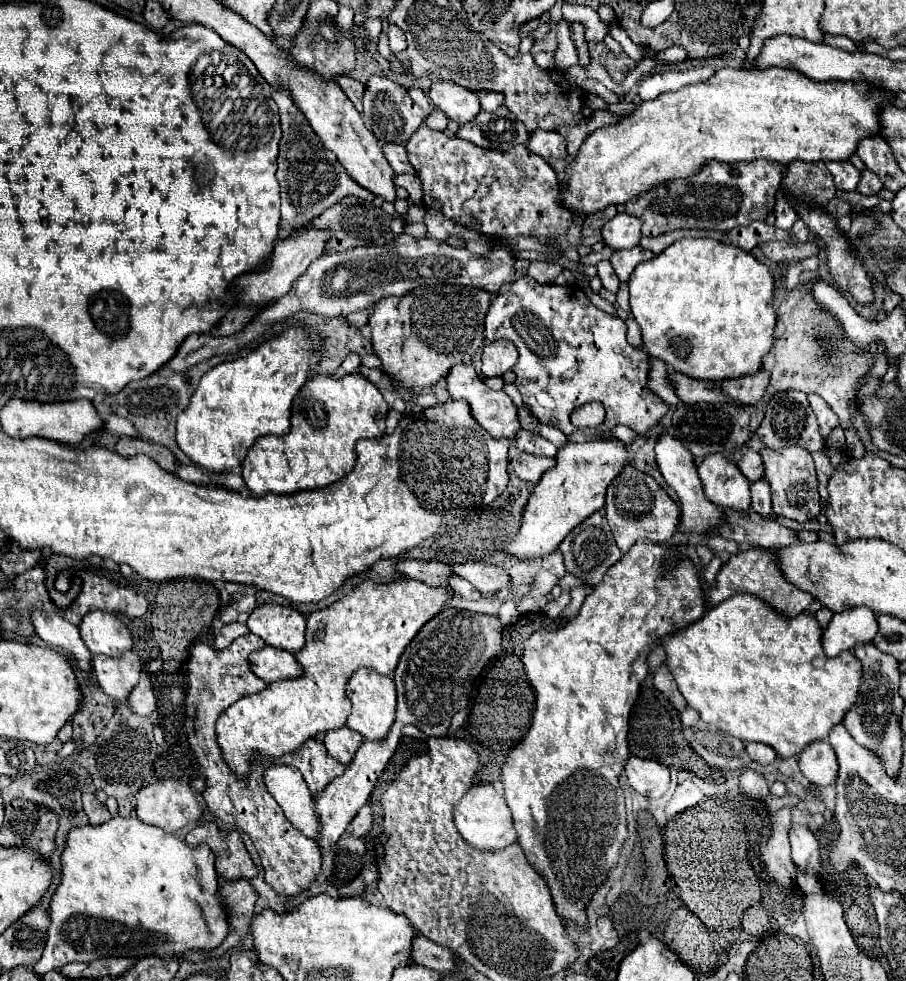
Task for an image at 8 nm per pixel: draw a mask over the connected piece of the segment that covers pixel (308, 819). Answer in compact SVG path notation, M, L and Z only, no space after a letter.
M269 766L265 768L263 780L291 824L301 834L317 838L319 822L313 814L313 796L301 772L297 772L297 768L293 766Z

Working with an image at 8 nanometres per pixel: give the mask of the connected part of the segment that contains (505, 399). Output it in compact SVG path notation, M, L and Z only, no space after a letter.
M455 364L449 370L445 380L447 380L447 390L449 390L451 398L453 400L461 400L461 398L467 400L469 408L471 408L471 416L481 424L481 428L485 428L489 432L489 436L515 438L517 430L521 428L519 420L517 420L517 408L515 408L513 400L503 390L487 388L471 364Z

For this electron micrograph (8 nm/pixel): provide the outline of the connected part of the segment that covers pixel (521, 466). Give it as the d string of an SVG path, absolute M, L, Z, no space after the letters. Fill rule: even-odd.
M521 454L515 460L511 460L511 468L513 472L531 484L537 484L537 480L543 476L543 472L547 472L549 468L553 468L555 458L547 458L547 456L533 456L533 454Z

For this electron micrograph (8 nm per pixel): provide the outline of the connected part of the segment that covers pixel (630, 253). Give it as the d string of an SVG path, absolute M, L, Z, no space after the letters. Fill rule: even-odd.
M635 246L631 250L617 250L617 252L613 252L613 256L609 258L609 262L611 262L615 274L619 276L619 280L627 282L629 276L631 276L631 272L633 272L633 268L637 264L645 262L645 260L651 260L653 256L655 256L653 252L649 252L649 250L641 248L641 246Z

